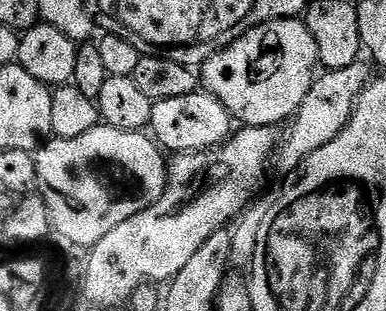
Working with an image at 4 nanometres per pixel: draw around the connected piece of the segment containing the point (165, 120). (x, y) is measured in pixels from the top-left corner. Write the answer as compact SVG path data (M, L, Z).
M199 91L192 95L180 95L180 99L155 101L150 116L149 132L163 150L171 154L204 153L216 149L231 136L232 118L227 109L210 93Z

